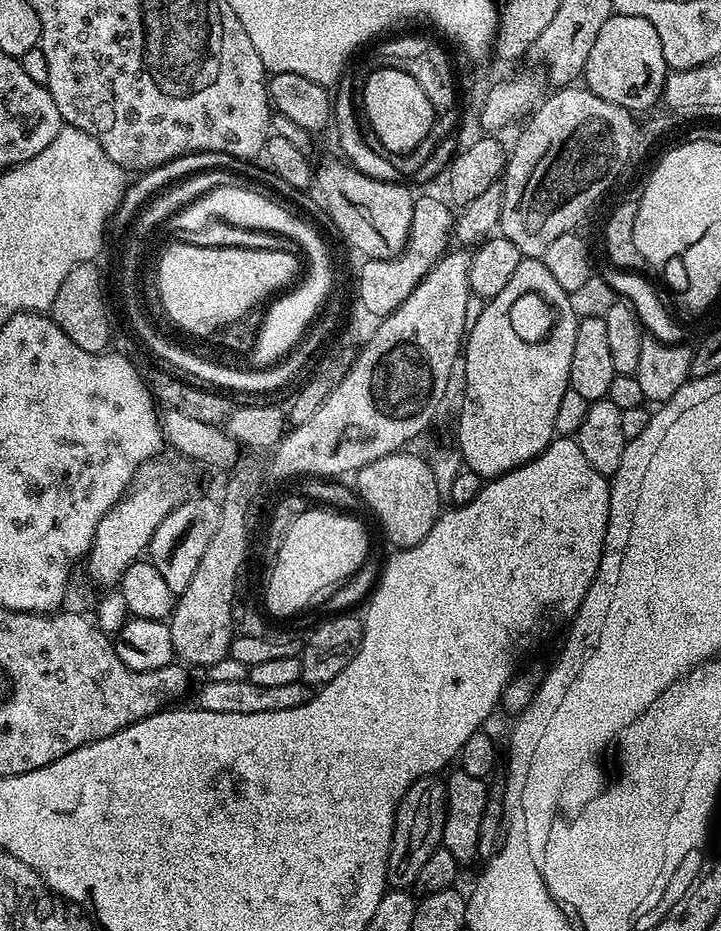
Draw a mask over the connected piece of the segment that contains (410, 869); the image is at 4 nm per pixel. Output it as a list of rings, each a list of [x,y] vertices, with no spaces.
[[[421,776],[410,786],[410,790],[402,798],[402,802],[396,805],[396,825],[392,831],[392,845],[388,855],[386,874],[388,875],[388,888],[392,890],[408,890],[413,887],[422,870],[426,858],[434,854],[436,848],[441,847],[444,839],[444,815],[448,812],[448,790],[443,779],[436,776]]]

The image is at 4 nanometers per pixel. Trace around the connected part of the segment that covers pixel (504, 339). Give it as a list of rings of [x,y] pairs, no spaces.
[[[524,258],[521,259],[518,270],[514,270],[514,275],[510,282],[506,282],[506,287],[496,295],[493,300],[487,301],[478,314],[478,318],[467,329],[466,339],[462,345],[462,372],[464,368],[464,401],[460,404],[460,425],[456,428],[455,443],[460,449],[463,463],[467,471],[476,472],[485,478],[495,478],[505,476],[510,470],[530,462],[535,456],[542,455],[549,444],[556,436],[556,427],[554,426],[554,417],[558,414],[558,405],[562,402],[562,394],[570,387],[568,379],[570,378],[570,357],[574,355],[574,334],[578,317],[576,311],[572,309],[572,297],[569,292],[562,290],[558,286],[558,281],[554,279],[550,270],[546,270],[543,259]]]

